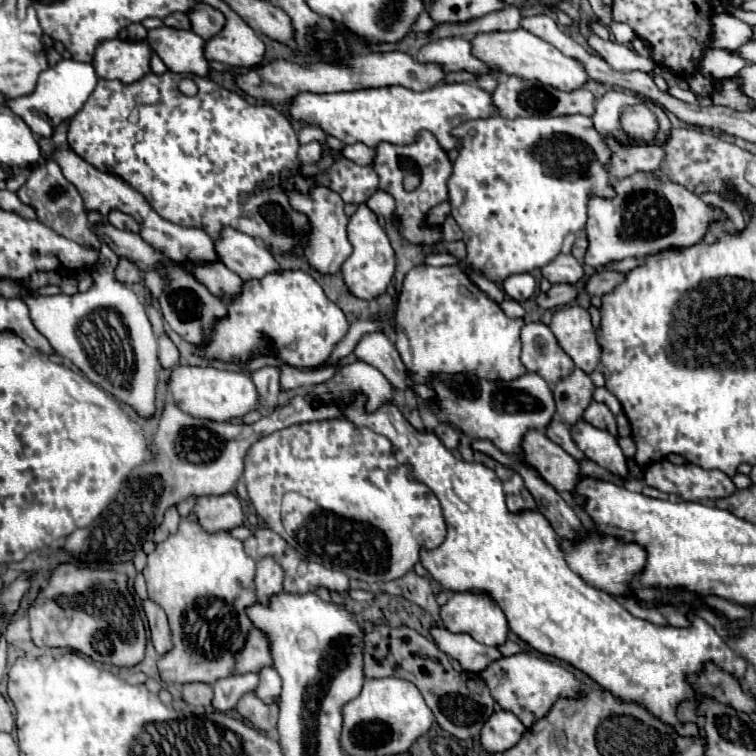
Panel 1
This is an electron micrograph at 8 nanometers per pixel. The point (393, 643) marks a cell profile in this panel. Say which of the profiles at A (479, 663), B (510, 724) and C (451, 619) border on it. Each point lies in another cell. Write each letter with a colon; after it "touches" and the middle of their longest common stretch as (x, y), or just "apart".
A: touches (441, 649)
B: touches (486, 722)
C: apart

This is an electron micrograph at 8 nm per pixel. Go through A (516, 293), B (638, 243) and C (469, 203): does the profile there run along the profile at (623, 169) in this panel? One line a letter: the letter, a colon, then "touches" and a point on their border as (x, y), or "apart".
A: apart
B: touches (635, 173)
C: touches (609, 159)

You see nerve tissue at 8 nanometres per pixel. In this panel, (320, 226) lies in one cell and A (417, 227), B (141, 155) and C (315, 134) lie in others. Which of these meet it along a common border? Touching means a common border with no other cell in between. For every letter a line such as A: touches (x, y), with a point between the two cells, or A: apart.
A: apart
B: touches (303, 212)
C: apart

